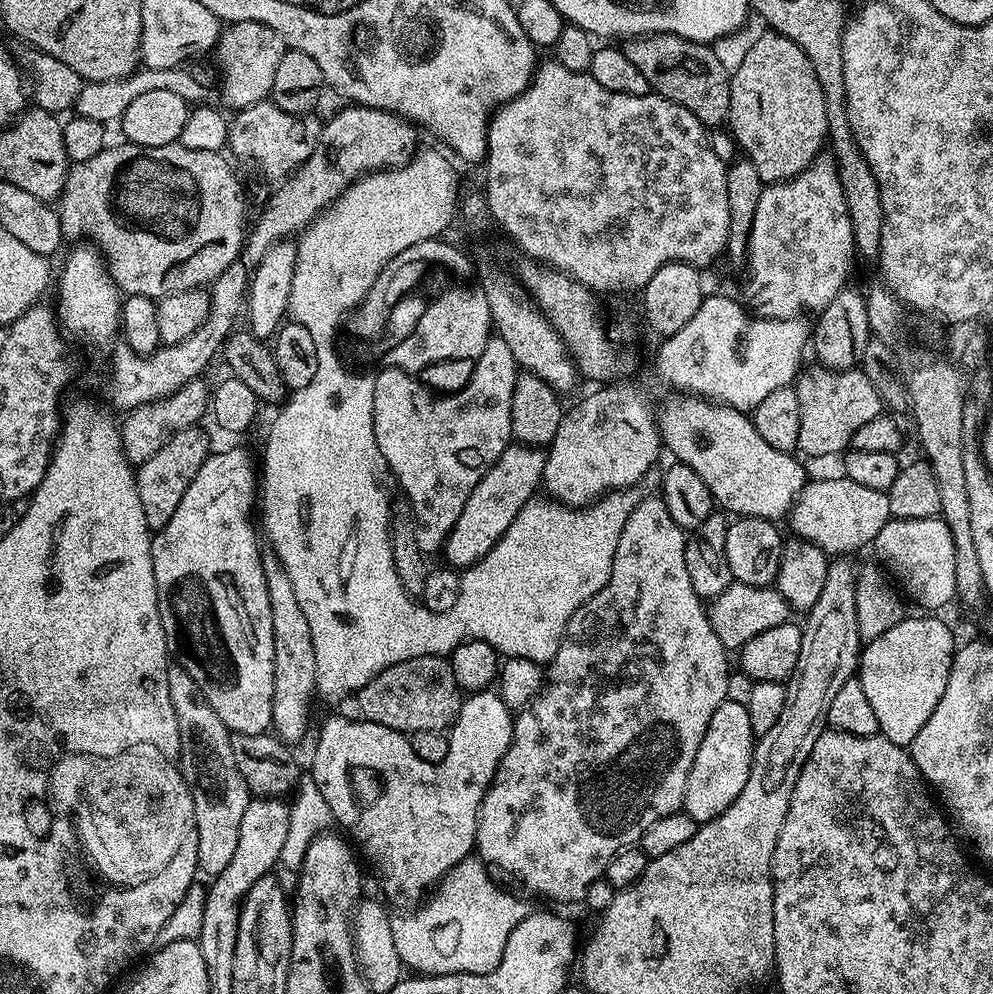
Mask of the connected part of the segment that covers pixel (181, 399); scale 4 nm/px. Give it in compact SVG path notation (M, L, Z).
M197 378L186 382L174 394L170 394L164 400L155 400L146 402L142 406L131 409L128 416L122 420L122 435L124 438L124 453L128 463L133 466L139 466L154 458L174 434L178 434L187 428L197 427L201 423L203 416L207 417L210 412L210 384L204 381L204 378Z

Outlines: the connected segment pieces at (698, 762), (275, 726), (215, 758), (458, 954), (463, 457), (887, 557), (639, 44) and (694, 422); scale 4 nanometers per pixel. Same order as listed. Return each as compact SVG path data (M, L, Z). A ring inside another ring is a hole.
M743 699L723 700L718 710L714 710L710 726L706 726L706 734L702 734L698 754L694 754L694 766L690 766L690 774L686 778L686 794L682 805L682 811L694 818L697 826L709 824L721 816L734 802L734 798L742 794L742 786L746 786L746 778L750 778L752 749L757 739L752 733L748 706Z
M261 551L262 570L266 574L266 594L270 594L270 618L274 626L274 698L272 699L271 731L283 743L296 746L296 743L308 732L308 723L312 720L312 699L317 699L316 663L314 662L314 638L310 638L310 622L298 606L298 597L290 583L290 574L286 574L284 564L276 557L275 551Z
M173 695L174 714L178 714L178 734L180 735L180 755L178 767L188 784L196 811L194 835L198 838L198 862L200 872L213 877L234 858L234 849L238 846L238 826L242 826L242 814L250 793L238 766L234 762L232 736L226 725L209 704L202 702L199 695Z
M469 854L445 874L419 907L392 916L394 946L405 969L413 968L413 973L425 976L496 969L514 926L527 918L530 905L499 888L491 875L479 855Z
M493 335L486 342L486 350L482 350L482 354L476 360L476 369L472 371L472 377L466 381L463 388L458 392L451 394L437 394L428 385L422 383L413 373L404 372L401 368L393 368L385 366L380 373L374 376L374 438L376 439L376 451L380 457L384 459L387 471L393 472L400 479L400 484L404 487L403 495L412 506L412 513L416 519L416 533L418 534L418 546L425 554L439 553L444 547L444 541L448 539L450 530L454 526L454 522L458 522L458 518L462 514L462 510L466 506L466 498L470 498L470 494L474 490L474 486L478 486L478 482L486 474L486 470L490 470L490 466L494 466L501 454L508 449L508 445L512 440L512 419L510 418L510 406L514 398L514 382L518 375L518 365L514 354L510 354L510 346L506 346L506 342L502 342L502 338Z
M931 516L913 520L890 519L886 526L882 526L882 530L878 530L875 548L876 556L881 560L879 563L895 577L898 584L900 579L899 587L924 607L921 609L944 608L954 600L954 538L950 538L950 530L943 518Z
M660 33L627 39L622 47L626 58L645 75L648 87L655 95L678 102L694 113L705 127L716 128L727 121L731 75L722 66L711 45Z
M672 394L665 402L664 409L659 409L658 427L663 447L667 451L669 448L679 463L690 466L690 470L694 470L694 474L706 482L706 490L710 490L713 501L719 507L721 504L725 508L721 508L725 513L736 518L760 516L773 522L779 521L779 516L787 517L791 513L792 505L800 497L806 483L804 468L795 460L797 457L793 453L774 450L770 442L764 441L745 413L691 394Z

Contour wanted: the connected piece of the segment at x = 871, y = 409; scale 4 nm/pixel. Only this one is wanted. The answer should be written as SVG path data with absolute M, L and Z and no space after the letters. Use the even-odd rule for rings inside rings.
M815 366L805 367L799 373L794 387L798 394L799 451L808 456L832 456L843 453L851 445L854 434L870 418L881 415L882 401L878 390L863 376L851 380L851 375L833 372L830 368ZM808 368L808 369L807 369Z

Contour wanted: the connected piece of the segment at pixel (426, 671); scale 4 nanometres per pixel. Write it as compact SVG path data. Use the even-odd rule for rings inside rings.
M423 656L382 670L382 674L366 682L366 686L355 693L355 700L363 719L400 732L423 760L435 762L448 753L448 733L460 711L462 689L454 678L451 659Z

